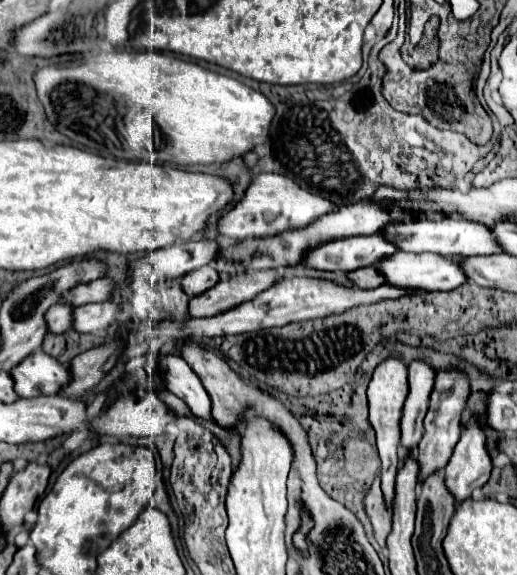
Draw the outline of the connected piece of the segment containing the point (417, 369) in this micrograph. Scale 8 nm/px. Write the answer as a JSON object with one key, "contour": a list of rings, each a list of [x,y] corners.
{"contour":[[[413,360],[409,364],[409,396],[405,400],[403,418],[401,418],[401,446],[405,450],[401,454],[415,450],[419,440],[421,440],[421,436],[423,436],[423,418],[427,414],[429,394],[433,390],[433,380],[435,380],[435,368],[433,366],[429,366],[427,362],[421,362],[421,360]]]}

